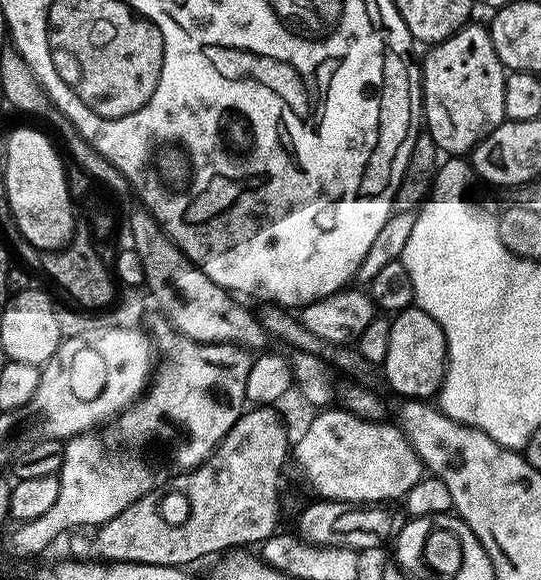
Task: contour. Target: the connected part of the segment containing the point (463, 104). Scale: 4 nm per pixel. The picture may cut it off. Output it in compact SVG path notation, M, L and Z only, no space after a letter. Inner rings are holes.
M470 21L442 43L432 44L428 48L429 56L423 59L421 81L423 84L423 123L429 126L429 135L437 147L442 147L449 157L465 157L481 139L506 122L505 82L507 68L497 56L498 44L489 36L488 26L480 27L476 21Z

